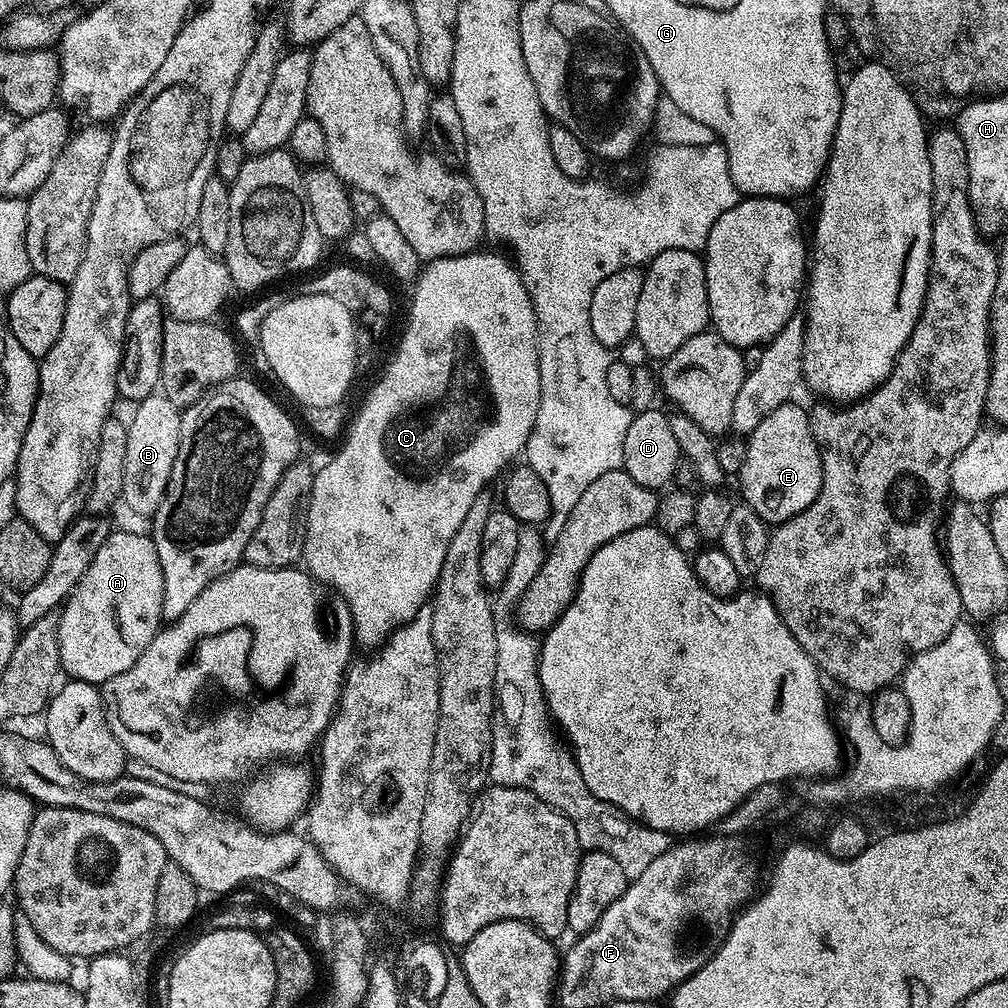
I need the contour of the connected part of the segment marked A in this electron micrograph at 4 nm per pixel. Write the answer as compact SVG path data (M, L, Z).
M112 531L106 542L98 546L98 554L94 554L94 562L86 566L86 574L82 574L82 578L59 609L58 654L63 675L102 686L110 678L114 678L114 674L122 674L122 670L130 670L130 666L138 662L138 654L142 654L142 650L150 646L150 642L162 627L163 589L162 562L158 562L158 550L154 546L151 535Z

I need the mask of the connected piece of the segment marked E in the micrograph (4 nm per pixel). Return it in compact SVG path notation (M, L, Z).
M796 402L778 406L774 414L766 414L762 422L747 437L746 462L738 477L743 503L750 505L769 526L775 526L802 514L822 490L822 458L808 425L808 412L800 409Z

